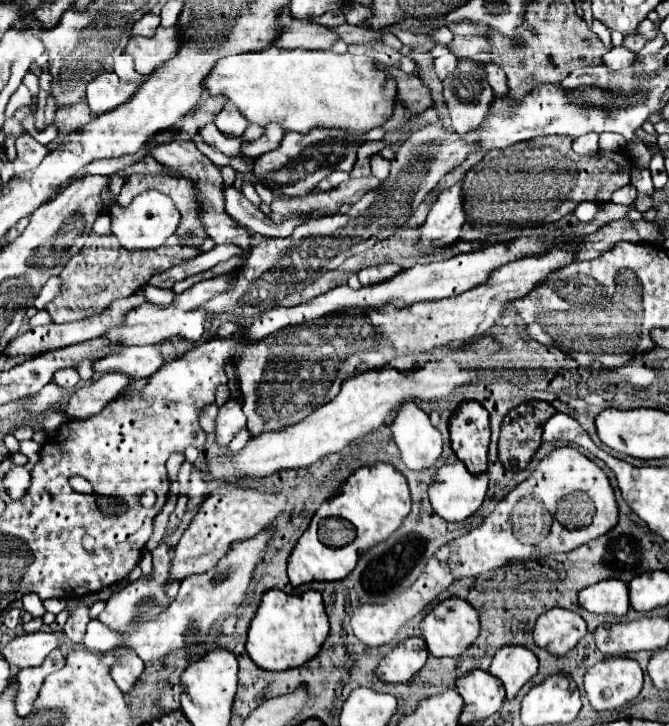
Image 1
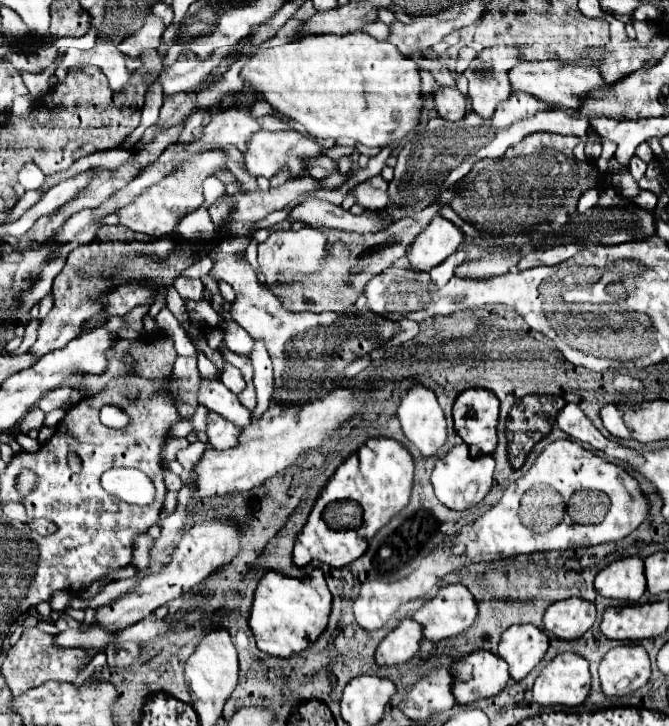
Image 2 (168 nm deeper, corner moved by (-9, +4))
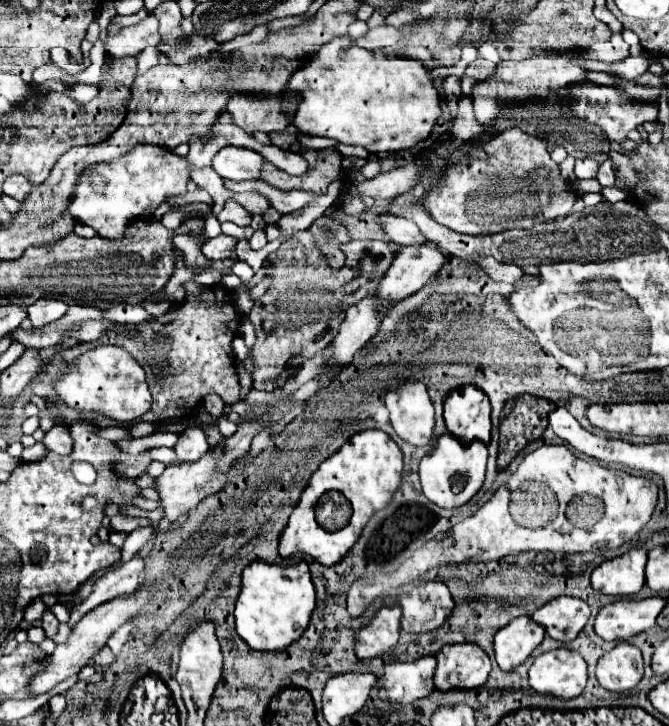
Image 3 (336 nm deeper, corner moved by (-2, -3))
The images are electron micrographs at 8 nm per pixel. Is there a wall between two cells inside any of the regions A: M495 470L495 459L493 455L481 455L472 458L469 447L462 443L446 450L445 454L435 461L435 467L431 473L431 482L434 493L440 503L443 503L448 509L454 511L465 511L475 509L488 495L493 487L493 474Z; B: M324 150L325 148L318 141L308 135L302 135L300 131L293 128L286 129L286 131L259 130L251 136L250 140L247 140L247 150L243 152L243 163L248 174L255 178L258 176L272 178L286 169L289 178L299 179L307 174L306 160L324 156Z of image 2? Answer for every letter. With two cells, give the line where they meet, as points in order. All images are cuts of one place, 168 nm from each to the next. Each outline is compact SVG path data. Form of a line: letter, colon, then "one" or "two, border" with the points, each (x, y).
A: one
B: one

